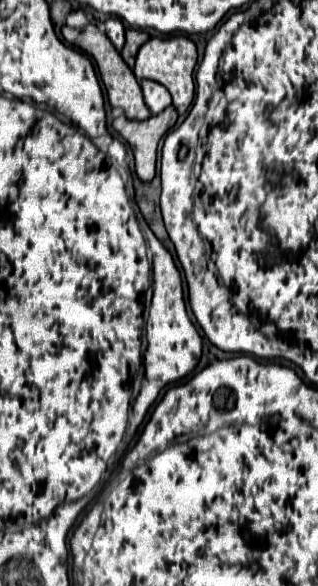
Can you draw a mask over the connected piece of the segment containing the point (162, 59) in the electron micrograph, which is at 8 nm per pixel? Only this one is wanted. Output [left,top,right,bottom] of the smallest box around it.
[135,36,197,114]

